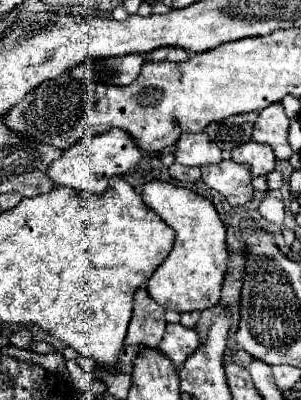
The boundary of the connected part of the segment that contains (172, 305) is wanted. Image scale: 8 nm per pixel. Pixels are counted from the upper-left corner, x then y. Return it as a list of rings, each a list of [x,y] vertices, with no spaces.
[[[148,182],[142,188],[142,200],[176,232],[172,252],[146,282],[146,290],[152,300],[156,300],[166,310],[174,310],[180,314],[216,306],[226,274],[228,250],[226,228],[218,218],[214,206],[196,192],[168,182]]]

